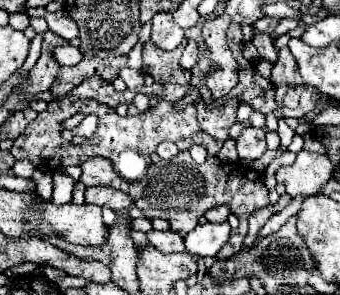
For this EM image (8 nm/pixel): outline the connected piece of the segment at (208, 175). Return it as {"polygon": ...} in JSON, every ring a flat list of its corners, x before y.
{"polygon":[[181,151,179,155,175,155,171,161,161,161,157,165,151,165,147,175,139,181,125,181,121,179,113,167,111,161,105,157,91,157,89,161,85,161,81,165,81,177,79,183,83,183,85,187,93,187,93,185,101,185,101,187,113,187,117,191,129,193,133,197,133,203,143,209,147,213,149,219,161,217,167,219,171,223,173,231,185,231,185,229,193,229,195,223,203,217,203,213,215,205,221,203,229,203,233,207,233,213,239,217,239,227,231,233,231,239,227,241,227,245,219,251,219,259,229,259,233,257,233,253,241,251,245,233,247,233,247,219,253,211,263,209,269,205,269,191,263,183,263,177,239,163,225,163,217,157,207,157,205,163,195,163,189,155,189,151]]}

